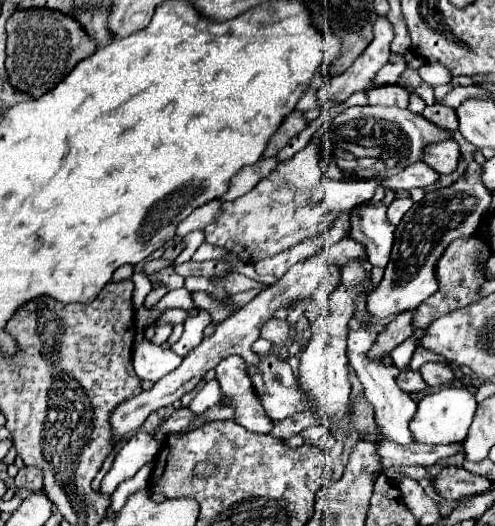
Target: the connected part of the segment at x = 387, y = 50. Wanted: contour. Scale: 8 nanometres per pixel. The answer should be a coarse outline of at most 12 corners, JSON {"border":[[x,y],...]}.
{"border":[[375,21],[369,49],[341,75],[325,81],[319,103],[331,107],[355,91],[371,89],[389,63],[393,25]]}

